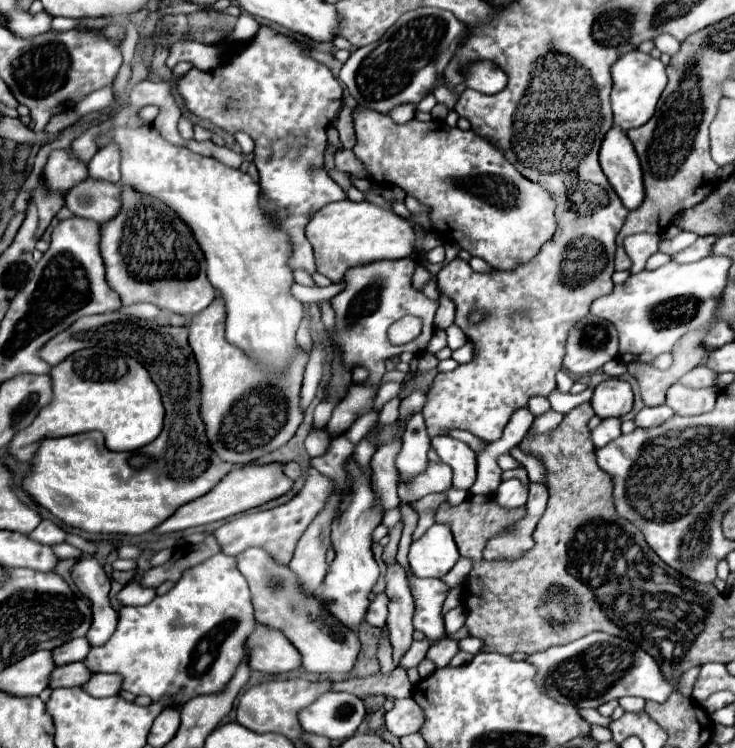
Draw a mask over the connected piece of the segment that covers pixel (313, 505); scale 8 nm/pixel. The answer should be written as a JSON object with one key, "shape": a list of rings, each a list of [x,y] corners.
{"shape":[[[308,467],[304,487],[288,503],[278,505],[268,511],[240,513],[240,515],[232,517],[230,521],[226,521],[222,527],[218,527],[214,531],[214,537],[220,543],[222,553],[226,553],[226,555],[238,555],[240,551],[244,551],[248,547],[262,547],[264,551],[270,551],[270,555],[274,555],[276,563],[290,563],[298,539],[302,537],[306,527],[314,521],[318,511],[322,511],[322,507],[326,505],[326,499],[334,491],[336,491],[336,487],[334,487],[332,479],[326,479],[326,475],[322,475],[320,471],[314,471],[314,467]]]}

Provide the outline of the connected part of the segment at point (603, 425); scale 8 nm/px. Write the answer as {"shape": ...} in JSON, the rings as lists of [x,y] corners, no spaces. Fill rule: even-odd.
{"shape":[[[620,419],[600,421],[600,425],[598,425],[596,429],[592,429],[590,433],[592,433],[594,449],[600,449],[600,447],[604,447],[606,443],[610,443],[612,439],[620,437]]]}

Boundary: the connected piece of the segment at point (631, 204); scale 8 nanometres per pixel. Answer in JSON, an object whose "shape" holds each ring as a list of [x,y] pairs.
{"shape":[[[612,127],[600,147],[600,167],[620,197],[622,205],[632,211],[644,199],[642,169],[634,145],[620,127]]]}

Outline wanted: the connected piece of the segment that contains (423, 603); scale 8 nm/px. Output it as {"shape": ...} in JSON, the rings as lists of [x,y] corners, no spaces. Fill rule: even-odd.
{"shape":[[[412,575],[412,595],[416,603],[414,629],[422,631],[430,641],[446,637],[442,607],[449,590],[440,579],[418,579]]]}

